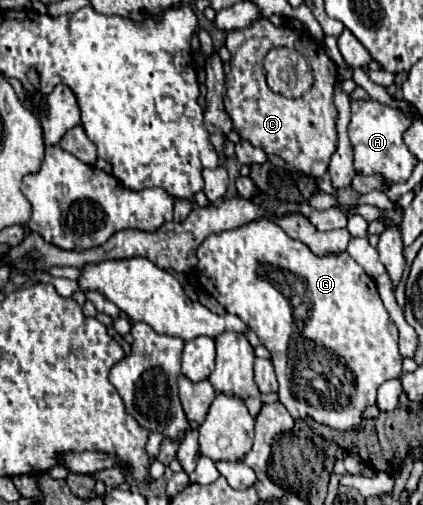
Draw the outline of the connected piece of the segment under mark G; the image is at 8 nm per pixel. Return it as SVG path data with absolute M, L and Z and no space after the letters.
M267 216L261 220L253 220L249 224L243 224L241 228L233 228L233 230L225 230L219 234L209 236L199 248L197 248L197 258L199 258L199 266L197 266L197 280L199 284L219 302L225 306L227 312L237 314L249 328L253 328L253 332L259 336L259 342L271 352L271 362L275 366L275 374L277 374L277 382L279 382L279 402L289 410L289 414L297 420L305 420L305 418L313 418L315 422L321 422L329 428L347 432L347 430L359 430L361 422L363 422L363 412L367 406L373 406L377 402L377 388L395 376L401 376L401 354L397 350L397 326L391 322L375 280L369 278L365 274L365 270L347 254L347 252L335 252L335 254L325 254L325 256L317 256L313 254L303 242L289 238L273 220L269 220Z

